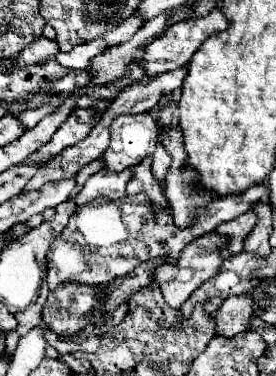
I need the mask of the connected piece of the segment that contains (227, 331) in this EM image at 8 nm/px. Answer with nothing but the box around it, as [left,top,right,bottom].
[215,293,255,339]

